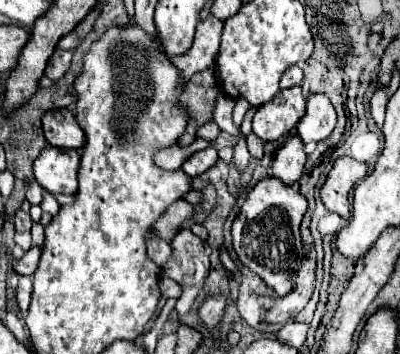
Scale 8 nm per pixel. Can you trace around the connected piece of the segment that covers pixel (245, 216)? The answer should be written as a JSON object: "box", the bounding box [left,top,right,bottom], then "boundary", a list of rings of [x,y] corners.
{"box":[232,177,308,295],"boundary":[[[266,177],[258,181],[248,193],[238,217],[232,223],[234,251],[238,253],[240,263],[254,271],[278,295],[290,293],[292,277],[304,259],[300,223],[306,213],[306,207],[308,201],[298,189],[286,187],[280,179]]]}

